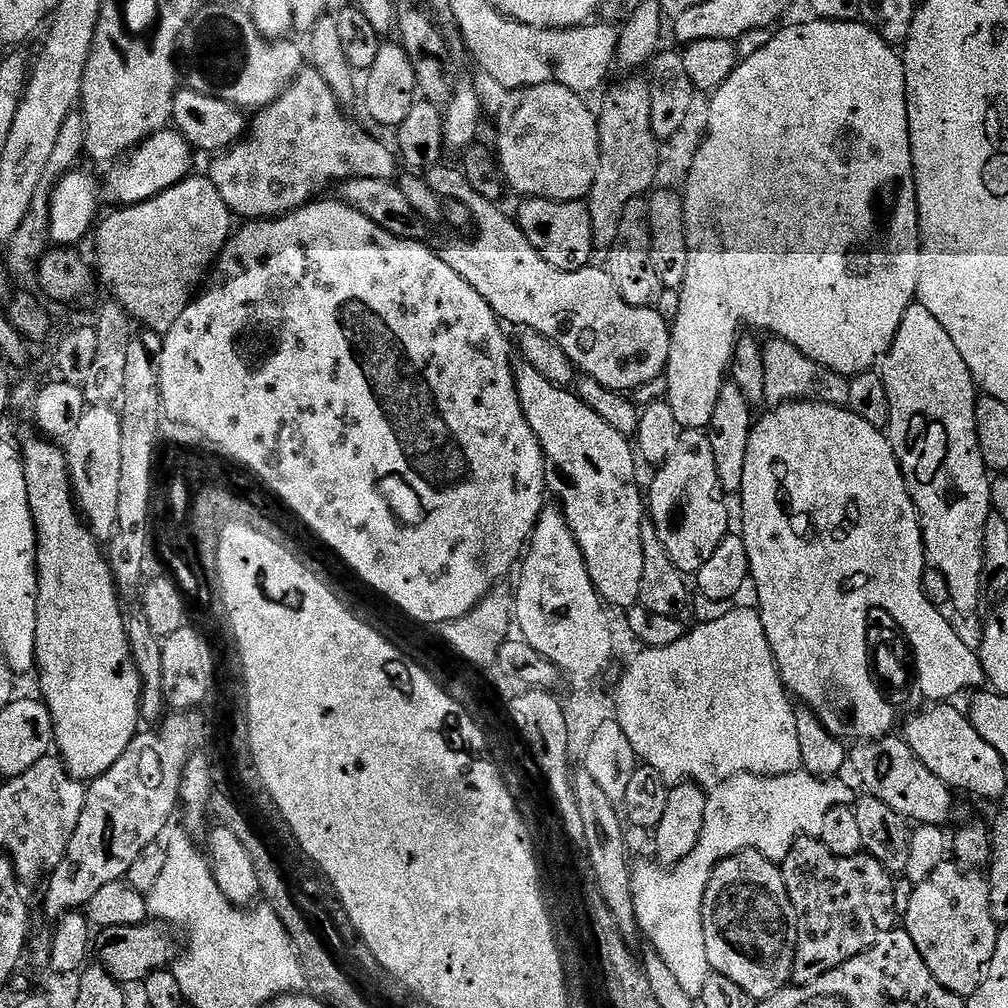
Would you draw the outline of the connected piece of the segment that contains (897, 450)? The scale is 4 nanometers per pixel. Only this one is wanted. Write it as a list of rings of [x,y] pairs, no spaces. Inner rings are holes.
[[[913,302],[906,310],[906,314],[902,318],[902,326],[898,330],[898,334],[894,338],[894,342],[890,346],[888,355],[883,357],[882,364],[888,369],[883,369],[882,375],[884,385],[886,386],[886,398],[890,398],[890,422],[886,429],[888,441],[892,444],[894,454],[900,463],[900,469],[904,475],[906,486],[910,490],[910,498],[916,507],[916,513],[920,515],[920,529],[924,535],[924,551],[927,559],[930,561],[931,567],[938,569],[946,578],[946,586],[950,586],[950,604],[956,607],[964,616],[972,616],[979,610],[982,605],[982,597],[980,595],[980,583],[982,582],[982,534],[986,530],[986,518],[993,515],[992,503],[990,502],[990,486],[992,481],[988,467],[982,462],[982,450],[978,450],[978,430],[976,429],[976,401],[978,399],[978,389],[976,383],[972,381],[972,375],[966,370],[960,372],[939,372],[938,369],[932,368],[939,360],[944,360],[947,356],[953,355],[952,347],[954,346],[954,338],[950,338],[950,334],[946,334],[946,330],[938,323],[938,318],[934,318],[934,314],[930,314],[930,310],[926,310],[926,306],[922,306],[919,302]],[[908,355],[908,364],[912,368],[916,368],[921,364],[922,367],[928,368],[925,372],[899,372],[896,367],[900,364],[900,356]]]

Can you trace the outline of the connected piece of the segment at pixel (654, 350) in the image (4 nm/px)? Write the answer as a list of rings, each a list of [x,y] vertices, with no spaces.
[[[441,162],[427,169],[428,184],[444,200],[457,200],[472,211],[472,224],[476,228],[476,240],[456,240],[445,248],[439,249],[440,256],[463,280],[470,282],[482,298],[500,317],[505,325],[517,324],[517,329],[532,328],[538,334],[550,338],[572,359],[573,364],[587,379],[596,380],[612,392],[631,393],[638,386],[651,380],[661,379],[665,375],[670,358],[670,342],[672,330],[669,321],[656,312],[655,307],[639,308],[630,306],[622,298],[618,286],[614,286],[614,278],[603,267],[579,268],[573,272],[558,270],[558,266],[550,266],[542,254],[526,238],[519,223],[512,220],[499,207],[495,200],[482,198],[470,182],[466,182],[466,174],[459,167],[451,168],[448,162]]]

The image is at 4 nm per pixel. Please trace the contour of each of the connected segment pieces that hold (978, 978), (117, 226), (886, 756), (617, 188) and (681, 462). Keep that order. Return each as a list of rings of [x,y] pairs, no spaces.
[[[955,862],[940,864],[925,881],[915,885],[913,897],[910,898],[910,910],[902,914],[902,927],[910,934],[914,946],[918,946],[918,954],[922,954],[926,966],[930,966],[930,974],[934,974],[934,978],[938,978],[938,982],[942,982],[946,990],[965,998],[978,990],[978,986],[984,981],[990,958],[994,958],[1000,937],[1000,928],[990,910],[988,881],[983,875],[965,870]]]
[[[200,174],[200,176],[189,176],[187,179],[180,181],[174,187],[168,188],[162,194],[156,196],[153,199],[147,200],[144,203],[127,205],[123,208],[118,208],[118,211],[112,213],[110,216],[104,217],[99,221],[97,228],[94,232],[96,236],[96,272],[100,276],[103,282],[110,288],[110,293],[124,309],[128,312],[135,321],[140,321],[148,326],[149,331],[156,333],[157,335],[164,335],[170,330],[170,327],[174,326],[174,322],[182,316],[182,311],[189,304],[190,300],[195,293],[195,286],[203,281],[203,278],[207,275],[209,268],[219,259],[219,254],[225,245],[228,244],[228,239],[234,230],[233,213],[230,212],[229,207],[226,206],[226,202],[222,199],[222,194],[218,193],[218,188],[214,186],[211,179],[207,176]]]
[[[889,734],[879,740],[860,742],[851,749],[850,764],[856,767],[864,790],[904,819],[919,825],[945,825],[952,812],[953,791],[922,764],[905,739],[894,737]]]
[[[640,74],[629,76],[632,76],[629,80],[614,85],[612,89],[609,87],[603,93],[604,101],[598,107],[600,161],[586,203],[592,223],[592,246],[600,254],[607,253],[614,238],[618,238],[618,222],[622,222],[622,210],[626,210],[626,202],[635,196],[644,196],[656,184],[656,171],[662,161],[661,145],[650,126],[647,79]]]
[[[684,430],[680,433],[680,441],[677,448],[664,464],[655,469],[656,477],[652,480],[652,485],[646,488],[646,512],[650,517],[650,523],[658,529],[667,529],[666,526],[675,518],[676,512],[680,517],[672,524],[672,532],[661,531],[660,541],[662,546],[666,546],[666,554],[678,566],[678,570],[685,574],[695,574],[718,550],[718,546],[729,535],[728,528],[728,508],[724,505],[725,493],[720,491],[718,482],[718,466],[714,466],[714,450],[710,447],[710,438],[704,430]]]

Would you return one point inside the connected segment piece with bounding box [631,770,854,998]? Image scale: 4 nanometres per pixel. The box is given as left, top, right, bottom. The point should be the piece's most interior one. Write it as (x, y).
(765, 814)

